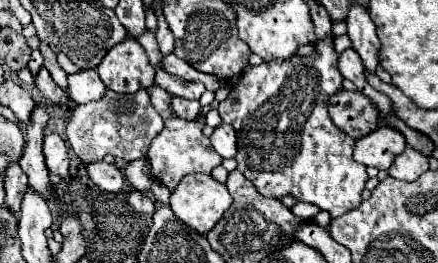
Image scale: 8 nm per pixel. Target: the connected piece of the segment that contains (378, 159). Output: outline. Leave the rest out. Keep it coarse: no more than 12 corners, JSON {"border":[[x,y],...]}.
{"border":[[386,124],[356,142],[354,160],[388,170],[406,140]]}

